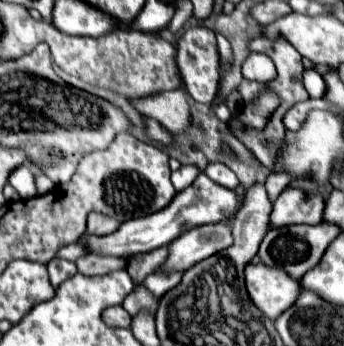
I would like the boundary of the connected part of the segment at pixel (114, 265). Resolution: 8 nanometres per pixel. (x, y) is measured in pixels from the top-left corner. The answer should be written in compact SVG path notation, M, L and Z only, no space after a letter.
M86 255L76 261L78 273L82 275L104 275L114 269L126 269L130 257L126 259L116 259L116 257L100 257L100 255Z

